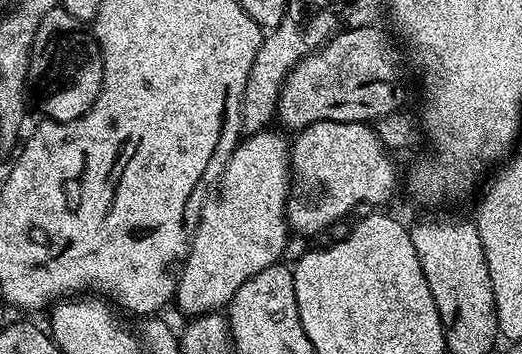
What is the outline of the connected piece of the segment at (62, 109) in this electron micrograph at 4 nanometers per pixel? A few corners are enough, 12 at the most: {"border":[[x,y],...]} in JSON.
{"border":[[65,31],[33,83],[44,120],[81,117],[103,84],[94,34]]}

